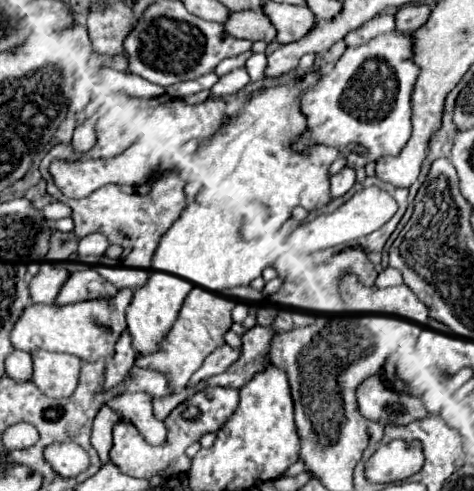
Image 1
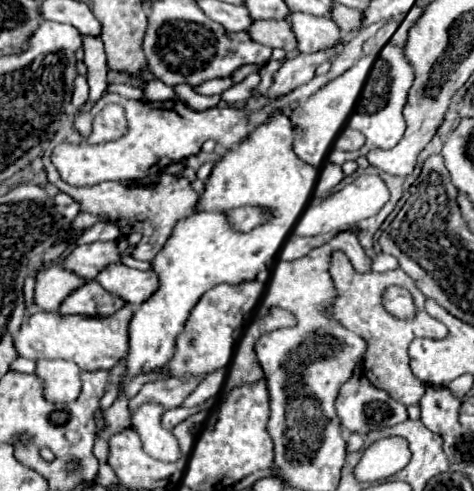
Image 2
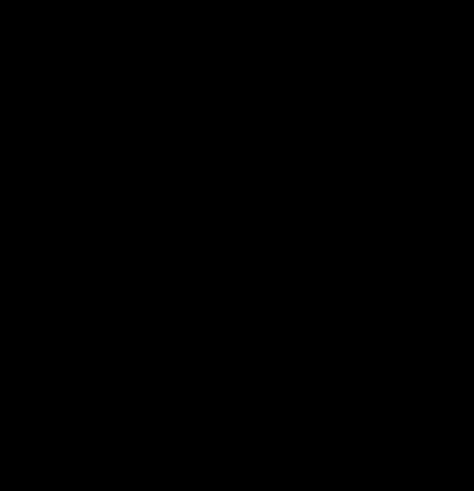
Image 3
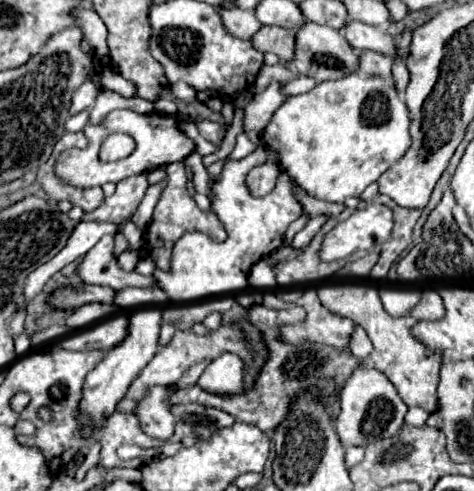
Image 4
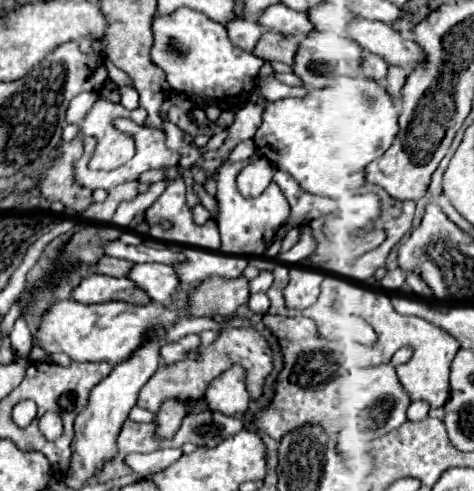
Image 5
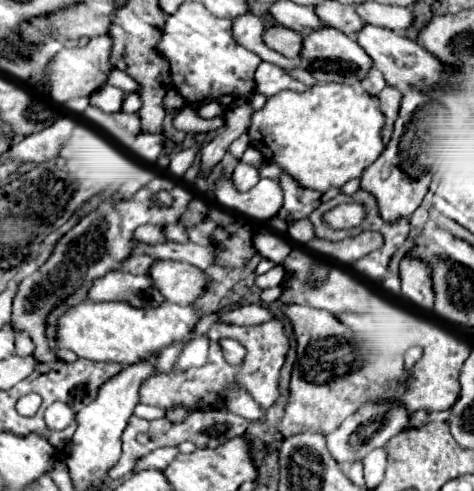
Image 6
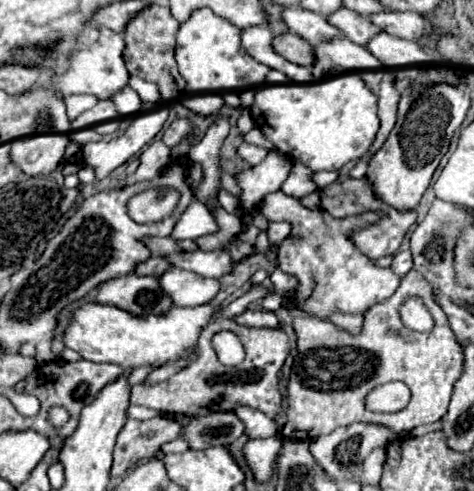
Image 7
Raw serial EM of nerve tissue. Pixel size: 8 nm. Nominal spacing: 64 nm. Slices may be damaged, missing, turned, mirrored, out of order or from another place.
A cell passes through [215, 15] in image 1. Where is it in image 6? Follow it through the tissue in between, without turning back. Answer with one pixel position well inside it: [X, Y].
[247, 30]

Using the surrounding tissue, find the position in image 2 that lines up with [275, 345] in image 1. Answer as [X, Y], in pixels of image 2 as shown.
[255, 347]

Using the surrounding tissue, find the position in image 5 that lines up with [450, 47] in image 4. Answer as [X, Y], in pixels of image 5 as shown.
[447, 39]

